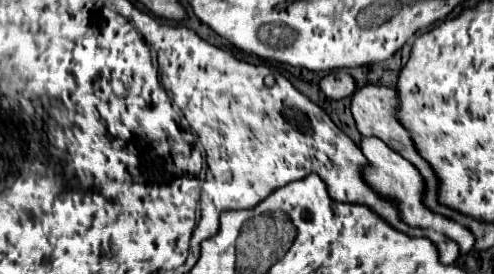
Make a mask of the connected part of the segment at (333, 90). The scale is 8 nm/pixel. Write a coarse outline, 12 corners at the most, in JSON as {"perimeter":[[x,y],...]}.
{"perimeter":[[345,70],[327,74],[319,86],[331,100],[353,96],[355,80]]}

